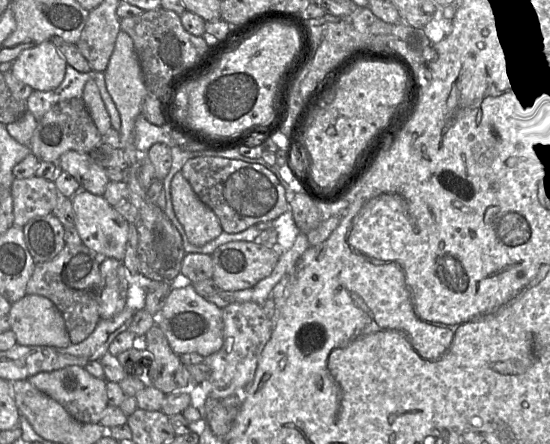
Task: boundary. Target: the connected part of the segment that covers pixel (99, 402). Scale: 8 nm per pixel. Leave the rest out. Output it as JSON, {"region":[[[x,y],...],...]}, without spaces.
{"region":[[[77,365],[67,366],[51,372],[40,372],[28,378],[38,390],[60,403],[77,421],[82,423],[100,423],[103,412],[108,406],[105,378],[96,378],[85,368]]]}

